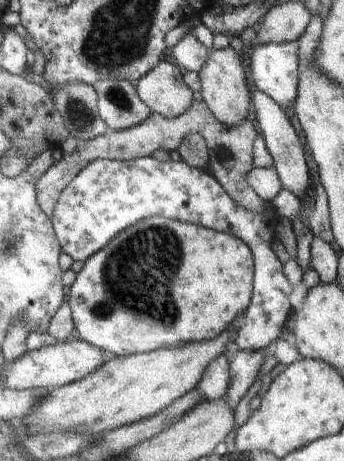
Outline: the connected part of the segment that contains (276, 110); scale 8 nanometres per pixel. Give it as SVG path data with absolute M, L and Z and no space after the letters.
M253 83L253 103L255 105L259 127L264 135L263 139L273 158L277 180L283 185L283 188L289 189L295 197L299 198L309 189L310 181L310 172L307 168L307 161L305 160L299 137L295 133L295 129L293 129L285 111L269 95L265 95L263 91L259 91L255 83Z

